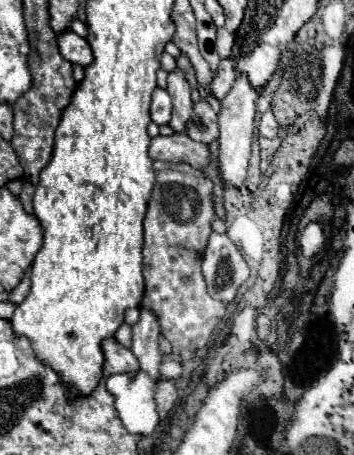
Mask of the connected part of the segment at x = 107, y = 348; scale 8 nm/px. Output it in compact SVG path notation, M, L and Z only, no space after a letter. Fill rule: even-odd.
M106 338L102 342L102 352L104 352L104 376L116 372L132 372L132 368L138 368L138 360L132 354L132 350L122 346L116 338Z

